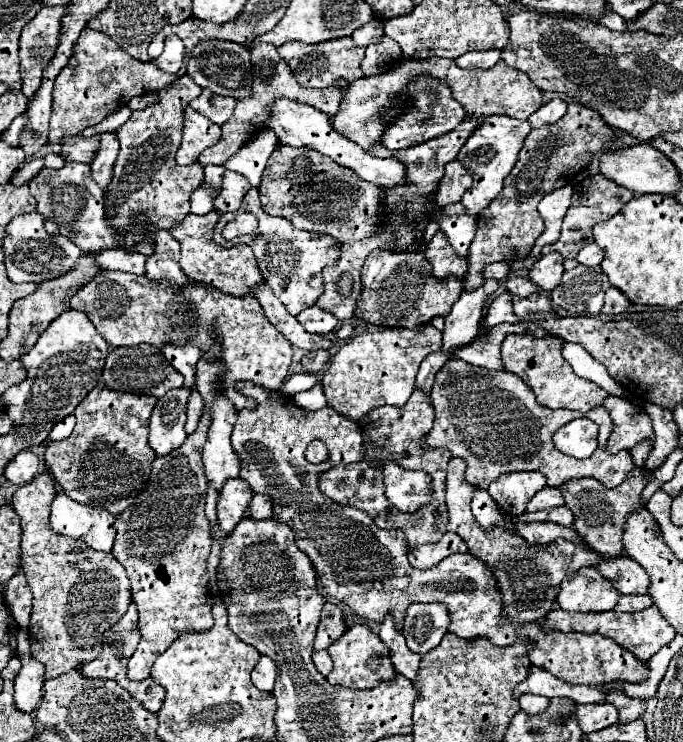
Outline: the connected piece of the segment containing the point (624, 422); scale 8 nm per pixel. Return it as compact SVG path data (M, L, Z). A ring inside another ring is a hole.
M607 397L603 407L607 407L615 429L607 441L607 451L617 453L621 449L631 449L645 437L653 437L651 419L641 405L635 405L621 397Z

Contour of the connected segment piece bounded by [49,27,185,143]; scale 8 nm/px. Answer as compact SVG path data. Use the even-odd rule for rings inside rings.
M85 27L73 47L69 63L55 79L49 143L61 143L65 137L79 135L85 127L99 123L105 115L109 115L109 111L117 111L119 107L127 105L131 97L159 91L183 73L183 67L179 69L179 73L163 73L155 65L151 65L151 61L143 63L139 59L131 59L131 55L127 55L127 51L123 51L115 43L115 39L101 31Z

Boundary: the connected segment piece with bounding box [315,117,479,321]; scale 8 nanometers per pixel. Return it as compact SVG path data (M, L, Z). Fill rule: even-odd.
M475 117L471 119L465 119L461 121L453 131L449 133L443 133L435 139L429 139L425 143L419 143L415 147L409 147L409 149L401 149L401 151L387 151L383 145L371 145L367 149L369 155L373 157L393 157L397 159L399 163L405 165L405 183L403 185L393 185L393 187L379 187L383 191L383 213L381 213L381 229L377 235L369 235L361 241L349 241L349 243L343 243L341 245L341 255L339 259L333 263L333 265L327 265L323 269L323 283L325 283L325 289L321 293L321 297L315 301L317 307L321 307L323 311L335 315L339 321L349 321L355 313L355 305L359 301L359 295L361 295L361 269L363 269L363 263L367 259L367 255L375 249L387 249L387 251L403 251L399 249L397 241L393 239L393 235L403 227L403 225L413 225L417 231L423 231L429 223L429 209L427 209L427 203L435 203L435 191L437 191L437 185L443 177L443 167L453 161L461 149L461 145L467 141L467 135L471 135L471 129L475 129L479 125L479 121ZM341 273L351 273L353 277L353 291L349 297L341 297L339 291L337 291L337 277Z

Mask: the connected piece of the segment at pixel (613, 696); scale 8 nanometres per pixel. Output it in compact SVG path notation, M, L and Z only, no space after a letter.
M613 691L607 695L605 703L613 703L619 711L619 721L621 723L629 723L641 717L641 713L645 711L645 701L641 699L631 699L627 695L623 695L621 691Z

